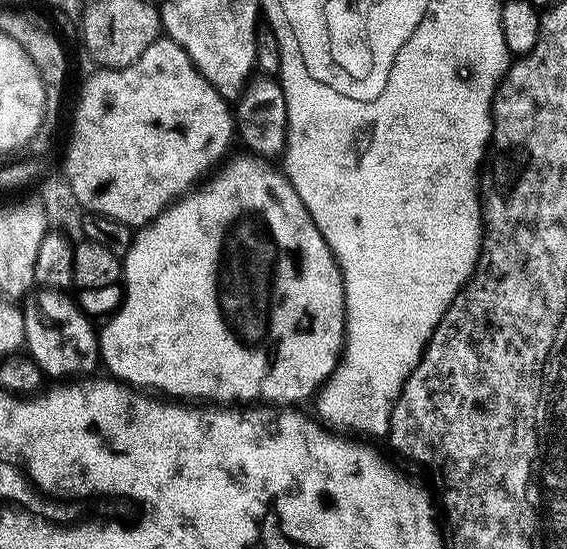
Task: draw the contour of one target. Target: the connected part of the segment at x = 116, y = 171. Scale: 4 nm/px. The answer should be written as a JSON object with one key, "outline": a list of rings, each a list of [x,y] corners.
{"outline":[[[158,38],[153,40],[147,46],[147,50],[143,50],[143,54],[139,54],[139,58],[135,62],[131,62],[126,68],[97,70],[97,73],[82,86],[81,97],[77,100],[77,113],[73,116],[73,133],[69,136],[69,149],[65,152],[63,176],[68,180],[85,210],[110,216],[136,230],[151,223],[170,204],[180,200],[196,185],[193,184],[196,180],[202,179],[201,181],[204,181],[210,175],[209,168],[214,167],[213,169],[216,169],[222,163],[220,160],[224,158],[225,151],[232,146],[233,138],[235,142],[235,112],[230,101],[220,96],[217,93],[217,88],[211,86],[211,82],[207,82],[207,78],[203,78],[203,74],[179,45],[168,38]]]}

